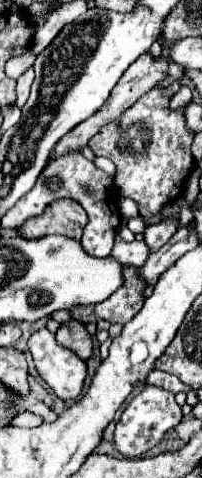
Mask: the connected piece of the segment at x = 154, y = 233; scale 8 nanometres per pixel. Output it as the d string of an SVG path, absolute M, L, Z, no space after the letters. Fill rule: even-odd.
M165 218L163 222L145 228L145 242L151 248L151 252L159 250L177 232L177 226L179 226L177 218Z

